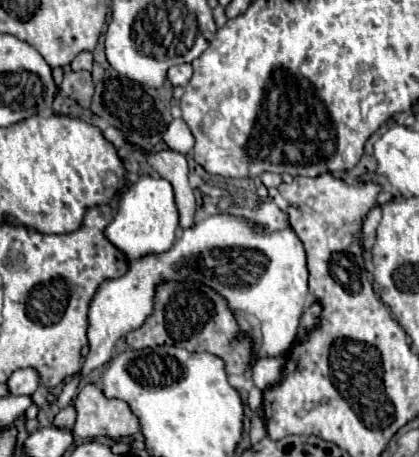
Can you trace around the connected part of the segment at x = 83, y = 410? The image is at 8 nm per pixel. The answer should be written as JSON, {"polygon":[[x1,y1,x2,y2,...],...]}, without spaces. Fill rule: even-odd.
{"polygon":[[84,384,74,400,74,408,78,412,78,420,72,428,72,434,76,438,104,438,106,436,112,440,120,440,120,438,132,438,136,432,140,432,140,420,130,410,130,406,122,400,104,398,104,394,98,386]]}

